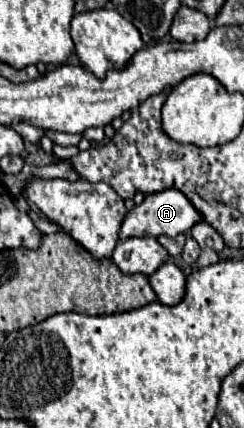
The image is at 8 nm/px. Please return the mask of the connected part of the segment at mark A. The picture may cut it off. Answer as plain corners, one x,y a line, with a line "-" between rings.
170,188
170,190
162,190
162,192
154,192
154,194
144,196
142,204
134,206
126,214
118,236
120,236
120,240
134,238
134,236
154,236
154,238
158,238
162,234
178,236
178,234
190,232
190,228
194,224
198,224
200,220
202,220
202,216
196,212
196,208
192,208
192,204
188,204
188,198
180,190

